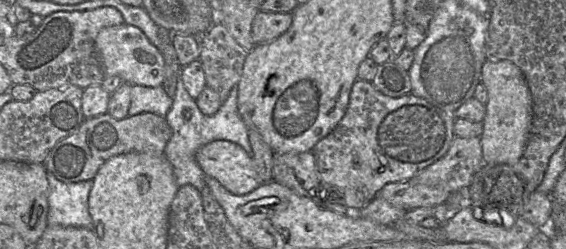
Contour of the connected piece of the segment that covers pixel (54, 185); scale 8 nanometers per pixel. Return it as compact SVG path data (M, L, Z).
M46 173L49 183L48 225L91 229L88 196L92 180L64 183L57 180L52 173Z

